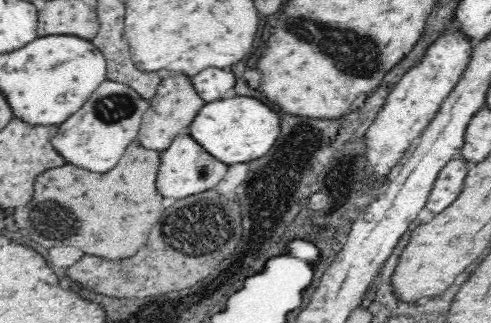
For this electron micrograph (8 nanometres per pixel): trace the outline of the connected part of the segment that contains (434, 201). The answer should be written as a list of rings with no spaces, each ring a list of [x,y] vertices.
[[[462,155],[449,160],[434,182],[426,207],[435,214],[440,214],[456,201],[462,192],[471,165],[472,163],[466,161]]]

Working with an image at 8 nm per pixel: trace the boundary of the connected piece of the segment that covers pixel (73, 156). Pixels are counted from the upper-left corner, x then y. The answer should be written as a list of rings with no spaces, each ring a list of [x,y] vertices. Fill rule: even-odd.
[[[106,79],[82,106],[82,110],[60,126],[52,144],[68,164],[104,174],[118,164],[124,150],[136,140],[148,107],[149,101],[132,88]]]

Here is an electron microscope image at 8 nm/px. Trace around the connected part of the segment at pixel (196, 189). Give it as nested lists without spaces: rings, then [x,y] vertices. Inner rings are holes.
[[[189,134],[177,136],[164,152],[160,151],[160,158],[162,164],[158,170],[156,188],[162,198],[172,200],[182,200],[216,188],[218,182],[224,178],[227,168],[223,162],[218,162],[217,158],[208,154]]]

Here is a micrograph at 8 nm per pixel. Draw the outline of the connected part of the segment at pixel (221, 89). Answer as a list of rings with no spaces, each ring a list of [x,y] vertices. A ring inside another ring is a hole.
[[[210,68],[210,70],[200,70],[190,78],[194,90],[198,96],[204,100],[205,104],[212,100],[222,100],[226,94],[234,88],[234,74],[220,70],[220,68]]]

